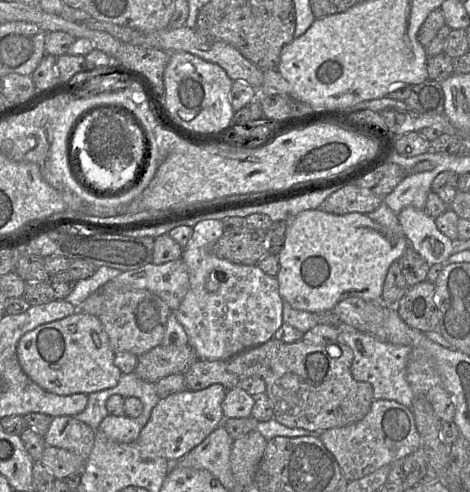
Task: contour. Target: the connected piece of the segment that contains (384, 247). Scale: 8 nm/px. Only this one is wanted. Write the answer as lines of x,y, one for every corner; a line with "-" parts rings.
316,208
282,221
287,222
287,228
276,276
282,300
308,312
331,311
341,299
350,296
382,303
388,269
408,245
405,236
397,236
367,214
356,212
337,215

